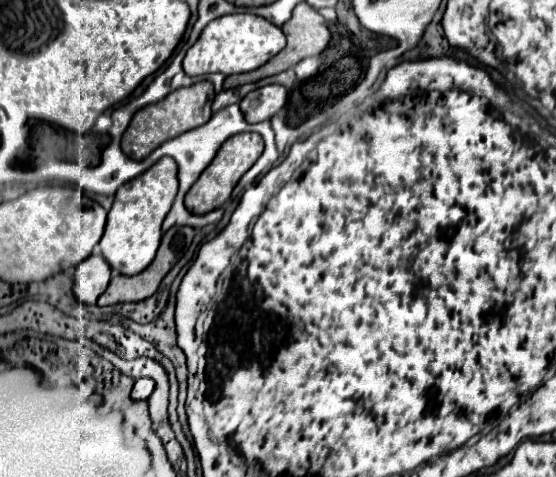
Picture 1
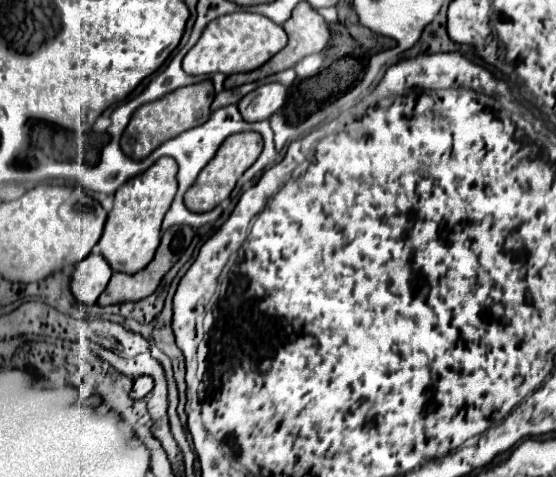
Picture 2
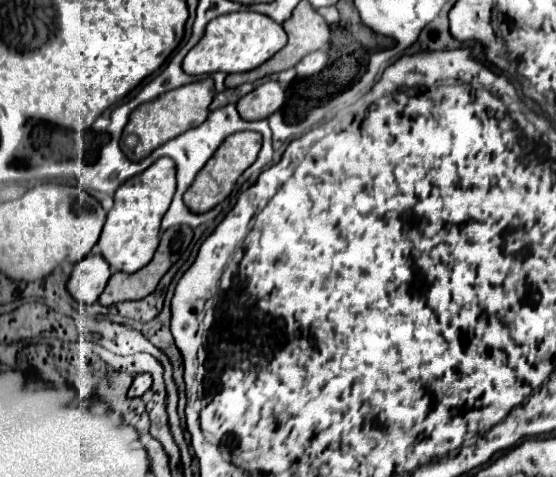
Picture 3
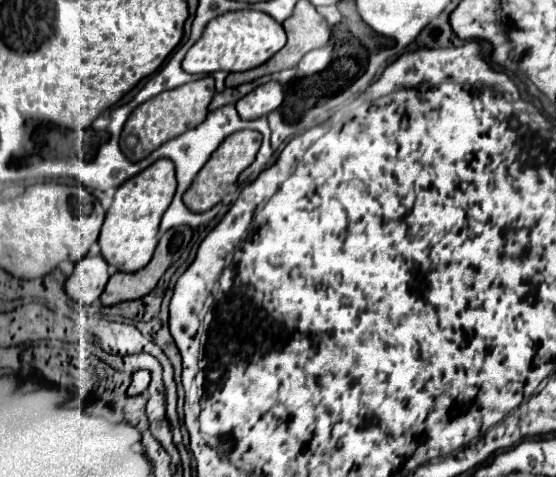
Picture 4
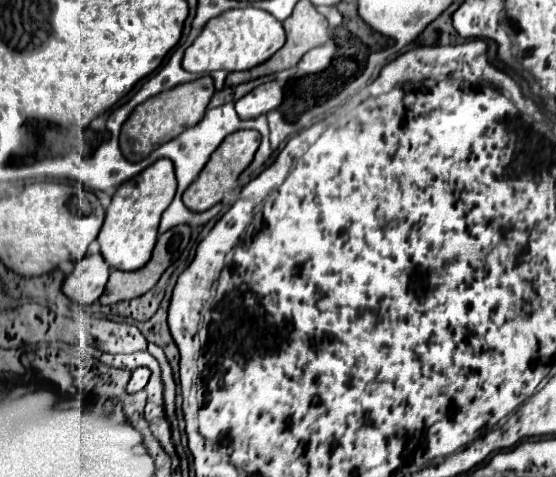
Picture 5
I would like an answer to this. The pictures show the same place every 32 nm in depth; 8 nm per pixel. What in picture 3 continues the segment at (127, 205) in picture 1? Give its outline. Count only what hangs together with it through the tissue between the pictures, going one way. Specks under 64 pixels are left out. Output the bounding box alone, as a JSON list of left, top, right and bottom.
[98,158,176,274]

